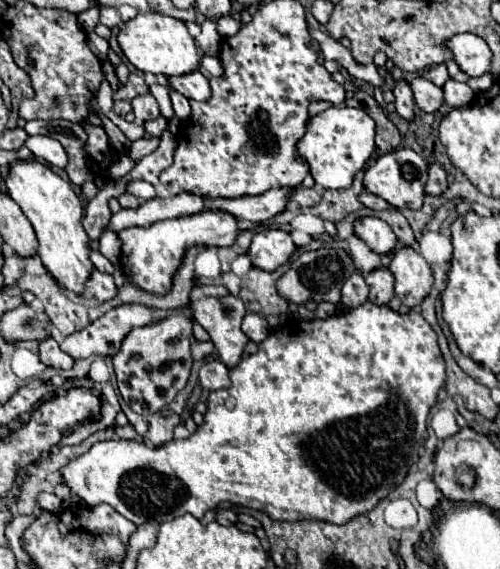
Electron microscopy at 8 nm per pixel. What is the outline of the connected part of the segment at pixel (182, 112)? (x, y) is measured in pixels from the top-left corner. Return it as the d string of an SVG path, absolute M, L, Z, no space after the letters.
M171 89L171 103L173 103L173 111L177 119L187 119L191 115L191 107L189 107L189 99L183 97L181 93Z

